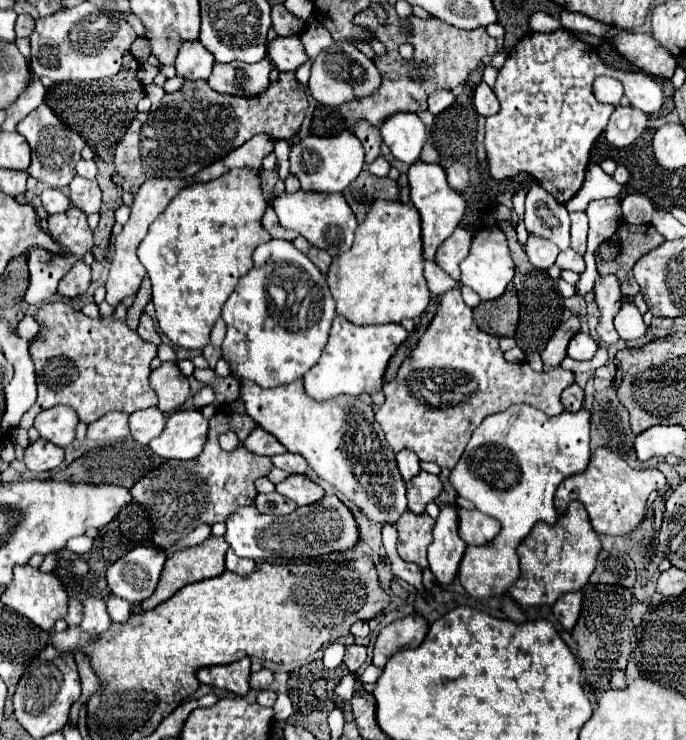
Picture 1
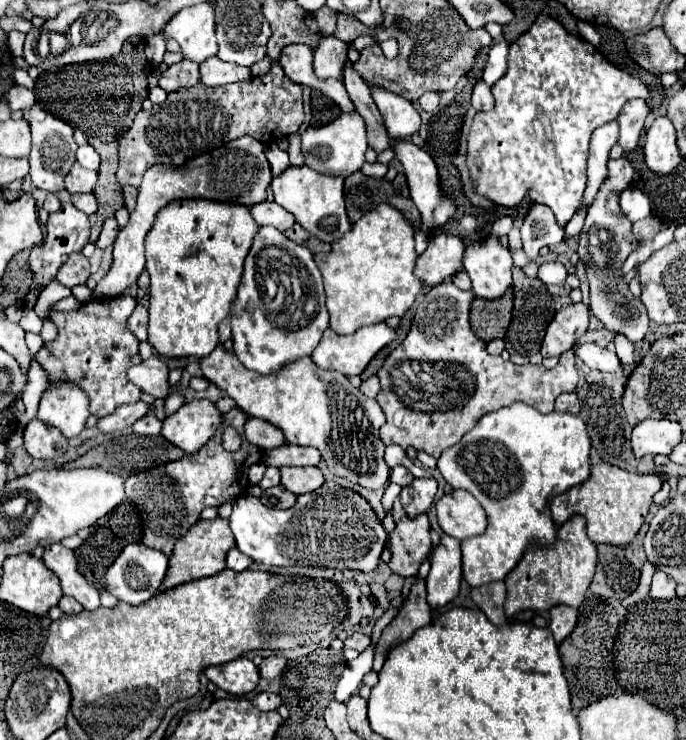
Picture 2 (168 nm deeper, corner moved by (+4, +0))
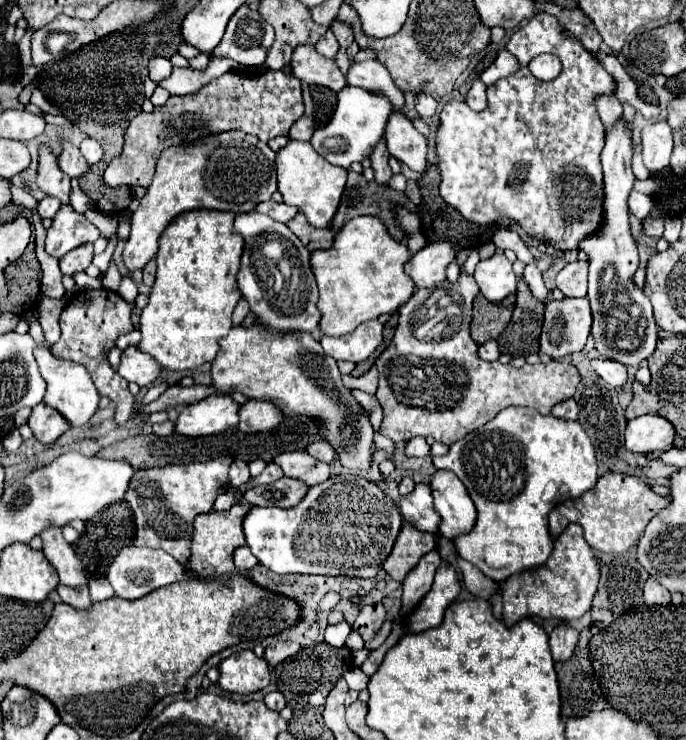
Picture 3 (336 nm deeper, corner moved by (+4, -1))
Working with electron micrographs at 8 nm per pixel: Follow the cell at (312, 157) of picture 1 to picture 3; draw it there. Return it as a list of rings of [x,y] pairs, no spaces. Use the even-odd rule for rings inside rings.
[[[344,86],[344,90],[338,92],[338,106],[332,120],[324,128],[318,128],[314,132],[310,142],[316,152],[328,162],[348,168],[352,162],[362,162],[372,154],[376,142],[380,142],[384,136],[384,126],[388,122],[390,112],[392,102],[388,102],[384,94],[360,90],[358,86]]]

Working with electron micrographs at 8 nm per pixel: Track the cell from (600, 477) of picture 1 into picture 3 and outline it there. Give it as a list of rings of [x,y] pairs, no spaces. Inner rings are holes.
[[[606,472],[598,478],[598,484],[592,490],[588,490],[576,500],[566,500],[564,504],[556,506],[556,510],[552,510],[548,532],[556,540],[568,524],[576,522],[584,528],[584,538],[590,548],[606,554],[622,554],[638,542],[646,524],[668,504],[670,498],[654,494],[652,488],[638,476]]]

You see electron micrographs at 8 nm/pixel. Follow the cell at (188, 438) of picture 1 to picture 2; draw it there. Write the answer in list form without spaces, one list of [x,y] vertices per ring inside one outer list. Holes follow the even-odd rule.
[[[190,401],[162,421],[162,437],[192,455],[214,435],[220,421],[222,415],[212,401]]]

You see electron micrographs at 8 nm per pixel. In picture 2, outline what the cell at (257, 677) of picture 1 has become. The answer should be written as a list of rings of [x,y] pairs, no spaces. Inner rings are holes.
[[[266,657],[266,659],[262,659],[258,669],[260,669],[260,677],[270,681],[270,679],[278,677],[284,667],[286,667],[286,659],[284,657]]]

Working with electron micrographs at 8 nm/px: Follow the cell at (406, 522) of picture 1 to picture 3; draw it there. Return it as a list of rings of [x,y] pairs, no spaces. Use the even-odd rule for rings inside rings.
[[[404,522],[402,530],[396,538],[396,544],[394,544],[390,556],[384,560],[382,568],[386,570],[386,574],[390,578],[402,582],[406,578],[406,574],[418,564],[420,556],[434,550],[434,546],[436,546],[436,542],[430,532],[420,532],[420,530],[412,528],[412,524]]]

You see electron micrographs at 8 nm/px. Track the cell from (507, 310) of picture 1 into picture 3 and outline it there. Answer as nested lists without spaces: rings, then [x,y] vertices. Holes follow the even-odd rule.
[[[482,294],[474,298],[474,318],[472,318],[472,340],[484,344],[486,340],[498,338],[500,332],[510,322],[516,296],[510,294],[502,302],[488,302]]]

